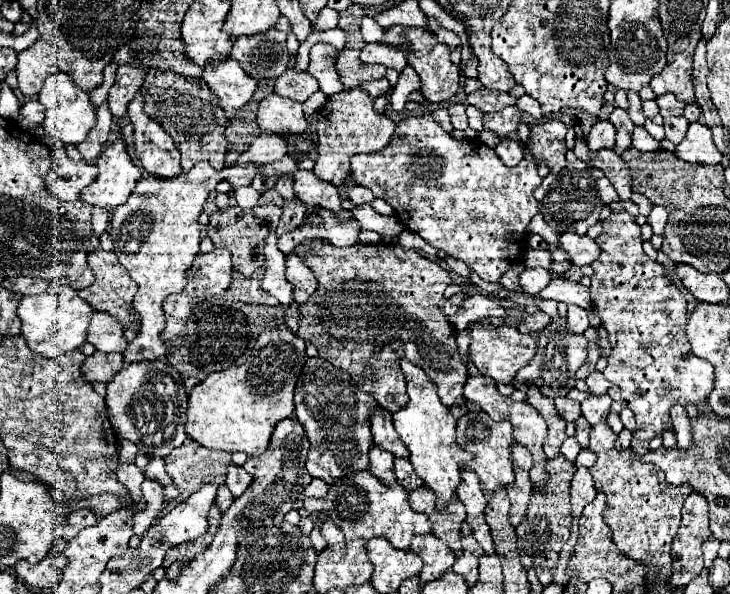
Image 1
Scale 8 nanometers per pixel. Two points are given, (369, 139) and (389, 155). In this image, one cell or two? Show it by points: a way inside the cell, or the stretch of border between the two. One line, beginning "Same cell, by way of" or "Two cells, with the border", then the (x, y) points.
Two cells, with the border (349, 180), (350, 158), (357, 153), (377, 152), (384, 148), (384, 146), (387, 146), (394, 135), (397, 124)

